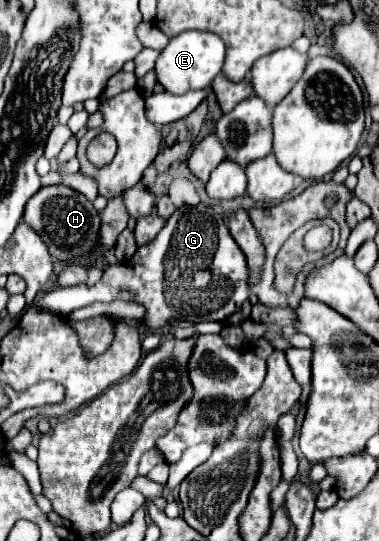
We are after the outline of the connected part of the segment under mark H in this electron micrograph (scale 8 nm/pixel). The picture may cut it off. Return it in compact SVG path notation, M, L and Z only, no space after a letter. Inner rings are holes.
M62 184L42 186L32 196L32 200L28 200L22 220L44 240L52 260L58 260L62 264L76 262L76 260L80 260L80 256L88 256L88 254L96 252L96 248L100 244L98 210L92 206L92 202L84 194L80 194L68 186L62 186Z

